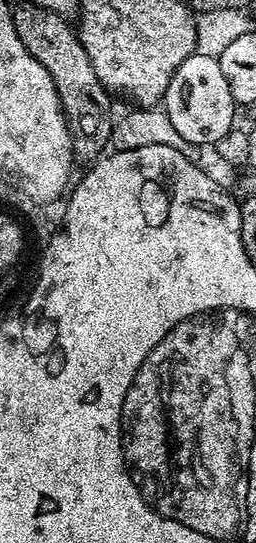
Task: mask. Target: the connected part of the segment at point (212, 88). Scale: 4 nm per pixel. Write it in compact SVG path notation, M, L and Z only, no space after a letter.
M198 51L192 53L177 69L162 104L169 122L175 125L181 137L193 147L214 146L236 124L237 103L233 99L233 91L229 91L229 79L225 79L225 71L221 71L214 56L207 56Z

